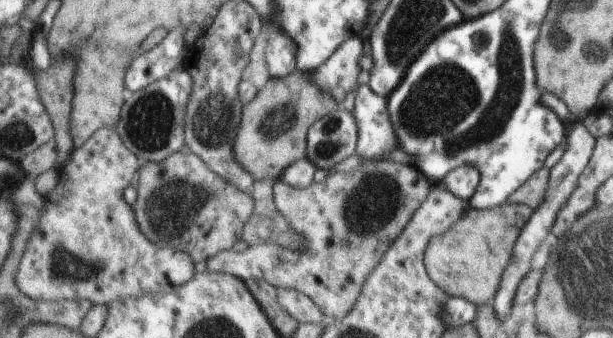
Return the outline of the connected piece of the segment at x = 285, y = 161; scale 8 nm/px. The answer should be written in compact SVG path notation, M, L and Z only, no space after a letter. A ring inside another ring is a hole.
M296 69L289 77L269 78L257 96L245 105L235 154L255 182L281 178L285 168L307 157L309 129L340 107L329 93L312 84L311 75Z

